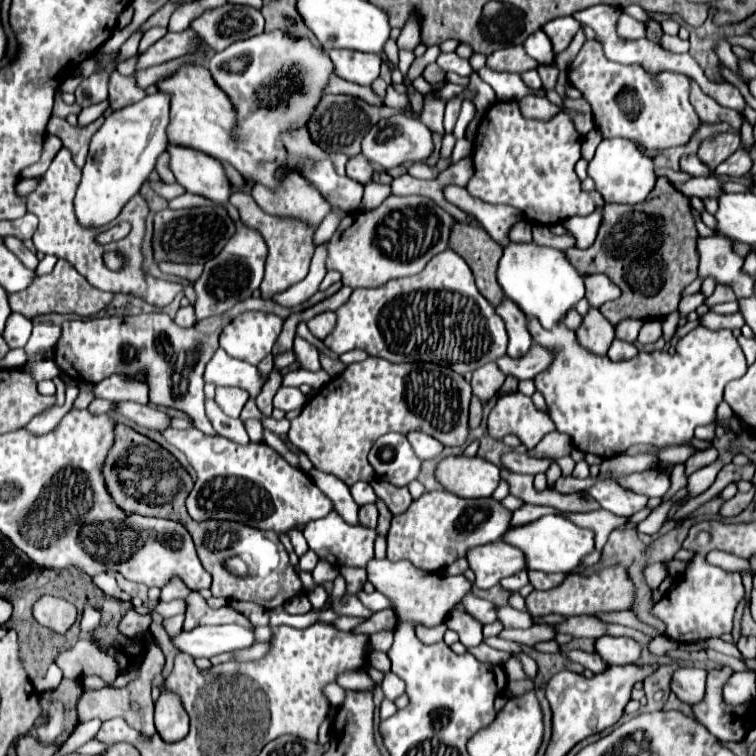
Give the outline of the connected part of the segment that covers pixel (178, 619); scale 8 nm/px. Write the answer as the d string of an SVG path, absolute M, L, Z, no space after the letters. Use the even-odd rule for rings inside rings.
M172 616L172 618L164 618L162 626L170 636L176 636L178 632L182 632L182 622L184 622L184 616Z

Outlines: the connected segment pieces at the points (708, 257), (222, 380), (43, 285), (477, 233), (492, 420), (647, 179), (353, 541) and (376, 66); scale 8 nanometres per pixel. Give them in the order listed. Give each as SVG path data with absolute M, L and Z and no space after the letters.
M708 236L708 238L698 238L698 277L682 292L682 297L692 295L700 291L702 282L706 278L714 278L716 284L726 284L734 290L736 298L744 298L744 296L754 296L754 278L748 276L742 270L742 256L734 252L734 242L730 238L724 236Z
M218 348L214 352L214 356L210 358L210 362L206 366L204 380L212 382L216 386L238 386L238 388L244 388L244 390L248 390L248 394L252 398L258 396L262 384L266 382L266 378L258 372L256 366L228 356L222 348Z
M58 260L56 268L34 280L34 284L30 284L30 288L18 292L18 294L10 294L10 308L12 312L20 312L26 318L34 318L46 312L58 312L58 314L78 314L78 316L90 316L102 308L106 308L106 304L112 300L110 292L102 292L98 288L94 288L92 284L88 284L88 280L78 274L78 270L66 262L66 260Z
M454 222L448 246L458 252L458 256L462 256L470 266L480 294L490 304L498 304L498 300L502 300L504 296L502 288L496 282L496 266L502 256L502 246L494 242L484 228L460 222Z
M522 392L500 396L488 414L488 434L494 440L514 434L520 438L526 450L532 450L552 430L554 422L550 416L540 412L532 398L524 396Z
M624 138L602 140L598 146L598 154L588 164L588 176L594 180L594 188L602 194L604 202L614 204L638 204L642 202L650 190L654 188L656 174L654 162L638 152L638 148Z
M338 512L306 524L304 538L320 558L328 558L330 554L330 558L338 558L340 564L366 566L374 556L376 532L366 526L346 524Z
M330 50L330 58L338 76L360 86L370 86L378 78L382 66L380 54L366 54L356 50Z

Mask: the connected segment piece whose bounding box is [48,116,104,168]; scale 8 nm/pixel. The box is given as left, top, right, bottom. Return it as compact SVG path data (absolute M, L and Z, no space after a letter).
M52 116L50 122L48 122L48 134L54 134L58 136L64 146L72 152L72 158L74 158L74 164L78 164L78 168L83 168L84 160L86 160L86 154L88 154L88 144L90 144L90 138L94 136L94 132L102 126L104 118L98 118L96 122L84 126L84 128L74 128L70 126L64 118L56 118Z

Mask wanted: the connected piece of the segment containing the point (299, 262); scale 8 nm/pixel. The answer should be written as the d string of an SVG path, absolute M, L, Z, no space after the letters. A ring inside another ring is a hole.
M232 194L230 204L234 204L240 212L240 220L244 224L250 224L250 228L256 228L266 244L268 244L268 260L266 260L266 276L260 284L262 298L272 298L278 292L284 292L286 288L294 286L296 282L306 278L312 254L314 254L314 232L316 228L310 228L310 224L302 224L302 220L278 220L278 216L264 214L258 204L254 204L252 196L246 194Z

